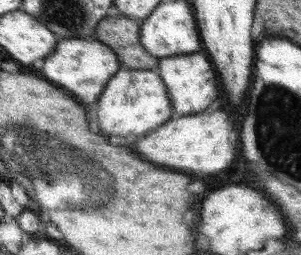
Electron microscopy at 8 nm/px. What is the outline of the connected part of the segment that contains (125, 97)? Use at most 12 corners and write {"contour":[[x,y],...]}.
{"contour":[[119,68],[96,104],[127,141],[174,117],[157,71]]}

